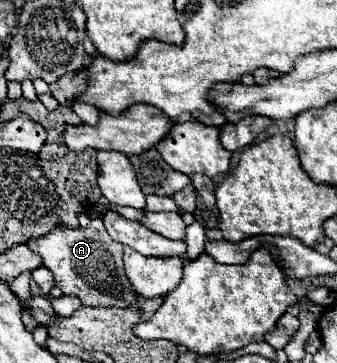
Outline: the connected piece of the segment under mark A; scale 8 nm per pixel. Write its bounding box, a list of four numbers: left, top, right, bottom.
[28,218,136,306]

